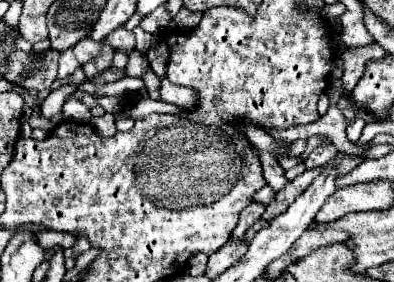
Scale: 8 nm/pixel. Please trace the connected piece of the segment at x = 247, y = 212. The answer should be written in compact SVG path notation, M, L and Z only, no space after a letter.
M249 204L243 212L241 212L241 216L239 216L239 224L235 226L235 230L233 230L233 234L231 234L231 240L241 240L243 238L243 234L261 218L261 212L265 210L265 204Z

